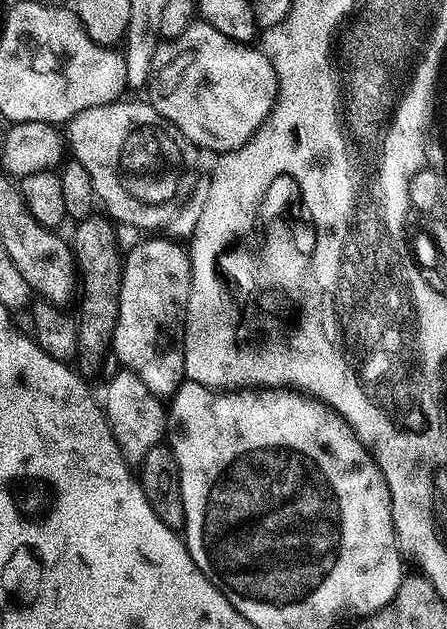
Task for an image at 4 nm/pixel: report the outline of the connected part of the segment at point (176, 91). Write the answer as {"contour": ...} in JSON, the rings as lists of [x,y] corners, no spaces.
{"contour":[[[193,23],[180,37],[165,40],[157,48],[151,89],[150,103],[167,121],[193,145],[204,151],[213,149],[213,154],[219,155],[245,145],[259,131],[276,106],[280,79],[263,48],[230,39],[210,24]]]}

